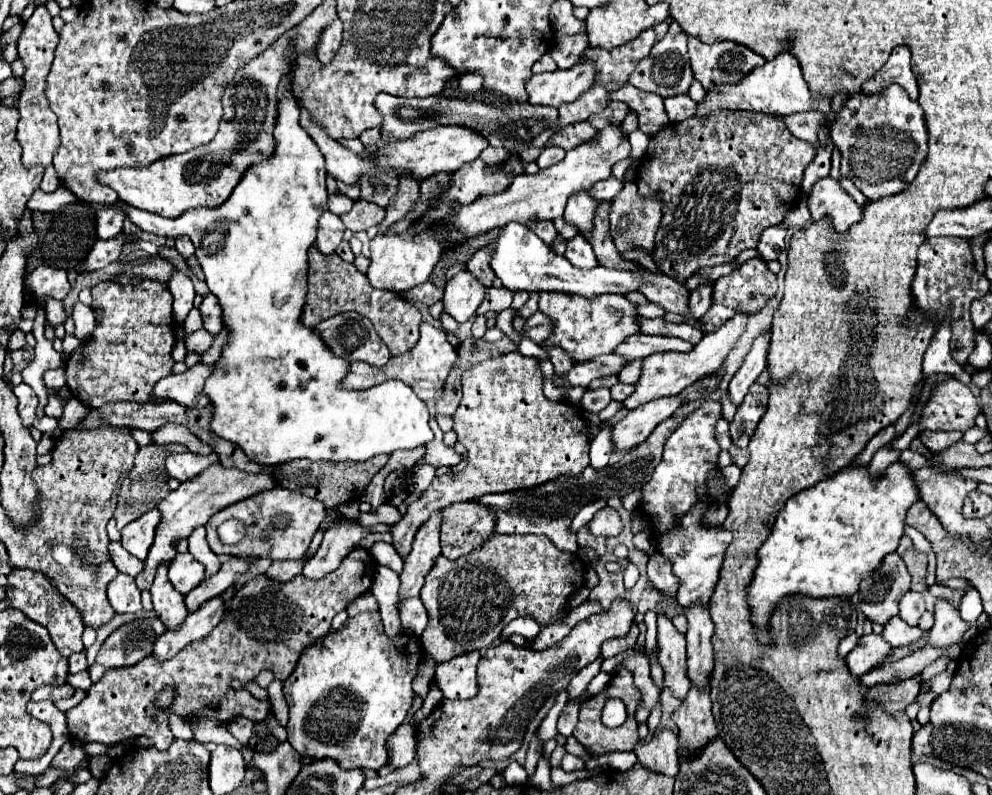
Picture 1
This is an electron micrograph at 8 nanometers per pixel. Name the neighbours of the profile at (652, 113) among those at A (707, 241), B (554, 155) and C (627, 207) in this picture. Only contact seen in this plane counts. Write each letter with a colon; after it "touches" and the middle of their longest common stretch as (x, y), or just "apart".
A: touches (660, 129)
B: apart
C: apart

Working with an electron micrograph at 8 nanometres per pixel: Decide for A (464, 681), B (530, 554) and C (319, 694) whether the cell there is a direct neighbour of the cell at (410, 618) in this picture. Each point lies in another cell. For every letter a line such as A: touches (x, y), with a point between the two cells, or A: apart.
A: apart
B: touches (427, 615)
C: touches (411, 634)

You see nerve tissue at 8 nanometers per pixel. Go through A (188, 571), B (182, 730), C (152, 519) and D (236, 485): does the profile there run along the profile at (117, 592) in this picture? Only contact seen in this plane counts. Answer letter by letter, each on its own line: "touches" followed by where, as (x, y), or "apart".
A: apart
B: apart
C: apart
D: touches (136, 585)

